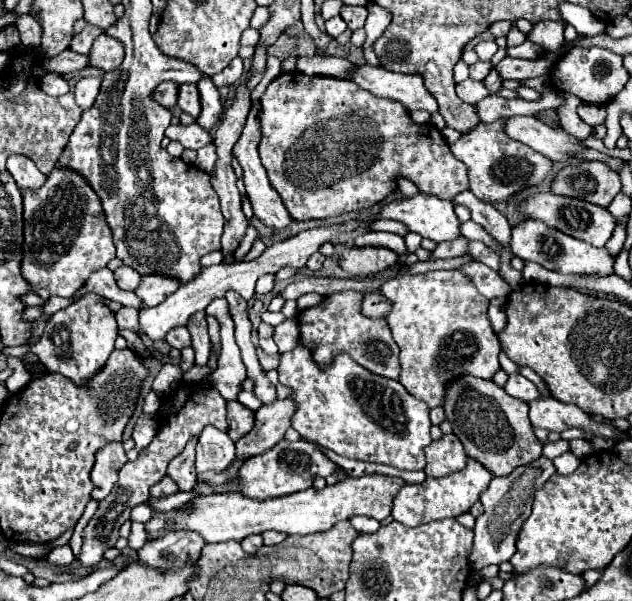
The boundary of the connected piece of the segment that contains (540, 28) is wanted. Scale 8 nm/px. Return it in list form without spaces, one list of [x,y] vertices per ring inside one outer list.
[[[543,20],[537,22],[533,26],[533,30],[527,34],[527,40],[539,44],[543,50],[547,52],[555,52],[557,48],[563,46],[565,38],[563,38],[563,24],[561,22],[551,22],[551,20]]]

